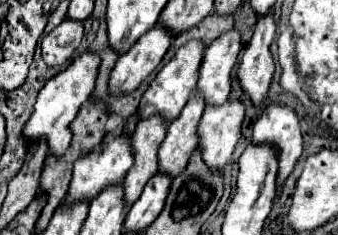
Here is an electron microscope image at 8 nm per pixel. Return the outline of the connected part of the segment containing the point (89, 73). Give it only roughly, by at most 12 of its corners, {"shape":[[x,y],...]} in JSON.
{"shape":[[77,54],[37,96],[23,128],[65,154],[71,122],[95,88],[101,58]]}

